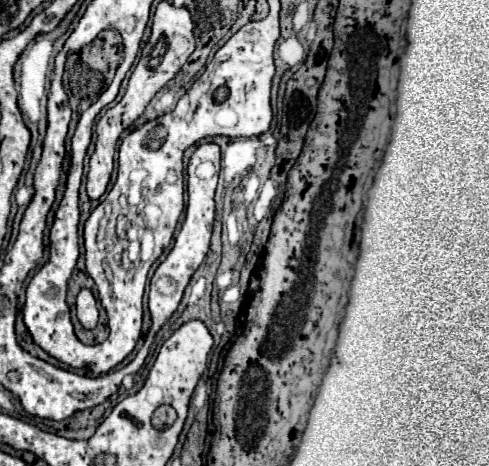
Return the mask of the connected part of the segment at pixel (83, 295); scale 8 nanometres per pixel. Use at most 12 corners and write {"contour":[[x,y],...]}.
{"contour":[[80,290],[76,316],[90,330],[98,324],[96,298],[90,290]]}

